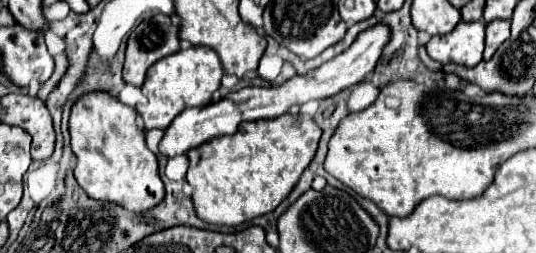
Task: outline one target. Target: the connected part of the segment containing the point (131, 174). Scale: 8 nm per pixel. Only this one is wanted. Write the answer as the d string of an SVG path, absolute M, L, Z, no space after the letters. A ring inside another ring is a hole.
M99 91L81 97L71 109L69 119L71 149L77 157L75 179L83 191L97 201L109 201L133 213L145 213L157 207L165 197L165 187L159 177L157 155L149 151L145 133L135 123L135 111Z

